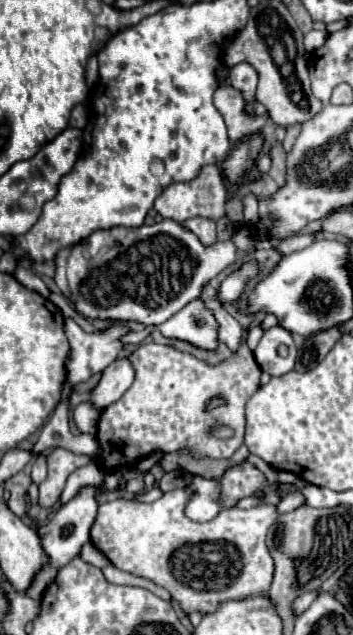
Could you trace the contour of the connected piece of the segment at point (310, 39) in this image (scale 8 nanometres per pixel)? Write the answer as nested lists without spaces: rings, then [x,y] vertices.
[[[309,31],[307,35],[305,35],[305,49],[309,51],[309,53],[313,53],[315,49],[319,49],[319,47],[323,47],[325,45],[325,41],[327,41],[327,31]]]

